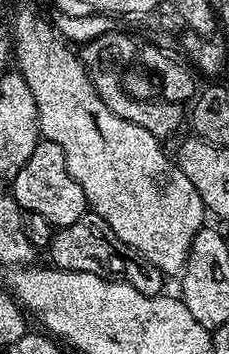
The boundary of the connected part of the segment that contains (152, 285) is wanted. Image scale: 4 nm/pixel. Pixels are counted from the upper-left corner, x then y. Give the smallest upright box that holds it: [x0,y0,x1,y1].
[47,210,166,296]

